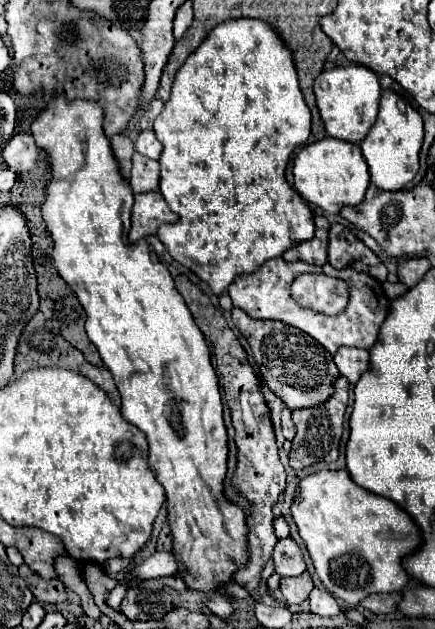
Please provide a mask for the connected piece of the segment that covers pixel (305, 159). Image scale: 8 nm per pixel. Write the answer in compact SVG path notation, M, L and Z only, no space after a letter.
M324 137L312 145L306 145L294 159L294 187L312 205L328 211L340 213L344 205L358 205L370 185L368 165L356 143L348 143L334 137Z

